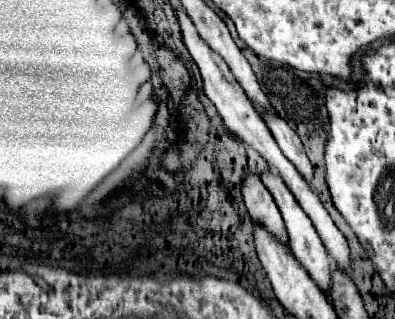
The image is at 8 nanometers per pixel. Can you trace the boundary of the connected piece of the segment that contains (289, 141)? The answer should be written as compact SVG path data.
M273 117L273 121L269 121L267 127L271 129L271 135L275 137L277 145L283 149L283 155L297 167L303 179L313 179L313 165L309 163L297 133L279 117Z

